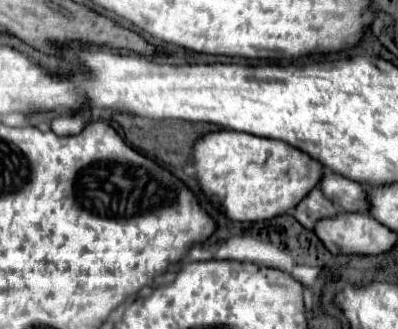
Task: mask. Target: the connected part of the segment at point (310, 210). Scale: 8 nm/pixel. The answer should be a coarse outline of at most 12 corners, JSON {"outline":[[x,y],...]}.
{"outline":[[315,187],[293,209],[293,217],[313,229],[337,209]]}

